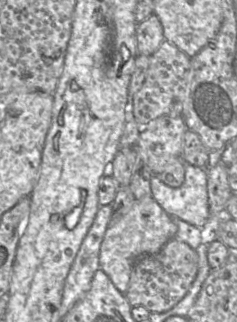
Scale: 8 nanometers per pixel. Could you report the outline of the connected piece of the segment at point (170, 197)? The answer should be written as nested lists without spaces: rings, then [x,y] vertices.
[[[185,164],[183,184],[172,188],[158,176],[151,179],[154,200],[172,218],[178,218],[198,228],[203,228],[210,219],[207,193],[207,170]]]

